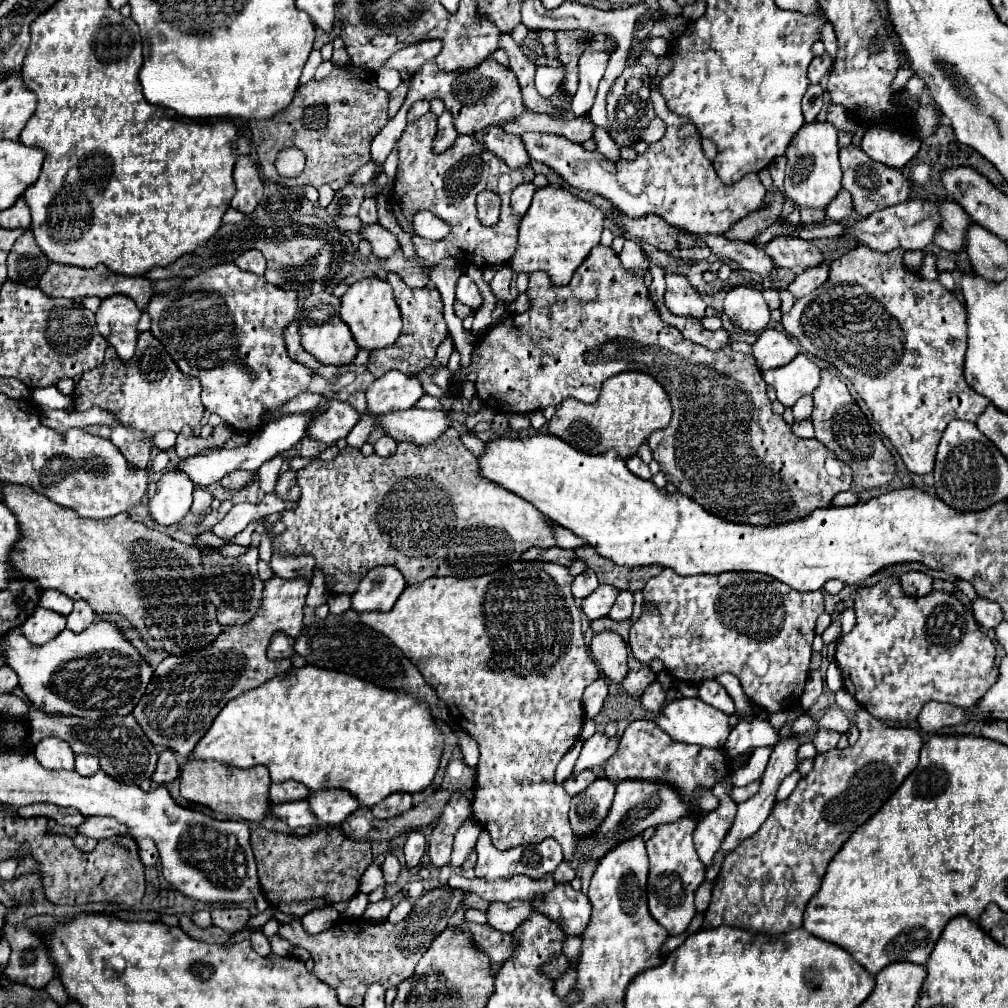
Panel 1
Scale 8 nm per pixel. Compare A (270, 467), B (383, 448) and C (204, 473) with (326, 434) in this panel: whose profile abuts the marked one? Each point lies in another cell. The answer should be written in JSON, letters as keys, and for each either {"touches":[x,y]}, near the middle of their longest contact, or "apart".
{"A":"apart","B":"apart","C":{"touches":[309,421]}}

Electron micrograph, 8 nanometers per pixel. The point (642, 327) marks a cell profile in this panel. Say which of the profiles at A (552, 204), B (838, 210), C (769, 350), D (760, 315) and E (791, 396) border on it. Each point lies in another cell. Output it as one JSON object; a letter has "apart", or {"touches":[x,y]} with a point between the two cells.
{"A":{"touches":[573,274]},"B":"apart","C":{"touches":[755,361]},"D":"apart","E":{"touches":[762,378]}}

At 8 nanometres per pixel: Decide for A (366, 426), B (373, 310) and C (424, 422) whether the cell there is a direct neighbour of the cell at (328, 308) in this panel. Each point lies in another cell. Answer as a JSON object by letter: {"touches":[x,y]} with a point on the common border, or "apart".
{"A":"apart","B":{"touches":[347,326]},"C":"apart"}

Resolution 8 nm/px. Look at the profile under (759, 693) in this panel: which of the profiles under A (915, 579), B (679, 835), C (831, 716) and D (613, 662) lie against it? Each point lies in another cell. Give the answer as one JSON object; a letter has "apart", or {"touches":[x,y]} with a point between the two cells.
{"A":"apart","B":"apart","C":"apart","D":{"touches":[628,648]}}

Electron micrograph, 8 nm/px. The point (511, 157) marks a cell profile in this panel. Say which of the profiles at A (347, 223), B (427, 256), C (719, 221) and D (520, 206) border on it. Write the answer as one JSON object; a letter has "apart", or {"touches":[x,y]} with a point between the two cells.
{"A":"apart","B":{"touches":[503,159]},"C":{"touches":[525,147]},"D":"apart"}

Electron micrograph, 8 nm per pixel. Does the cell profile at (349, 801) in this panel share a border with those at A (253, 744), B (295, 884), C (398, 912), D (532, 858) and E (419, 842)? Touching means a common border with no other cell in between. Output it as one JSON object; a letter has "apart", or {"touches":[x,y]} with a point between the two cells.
{"A":{"touches":[339,790]},"B":{"touches":[328,825]},"C":"apart","D":"apart","E":"apart"}

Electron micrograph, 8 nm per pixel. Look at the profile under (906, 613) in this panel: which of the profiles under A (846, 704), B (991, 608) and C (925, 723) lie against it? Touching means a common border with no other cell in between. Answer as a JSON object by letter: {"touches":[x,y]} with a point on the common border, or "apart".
{"A":{"touches":[853,697]},"B":{"touches":[976,619]},"C":{"touches":[940,702]}}

